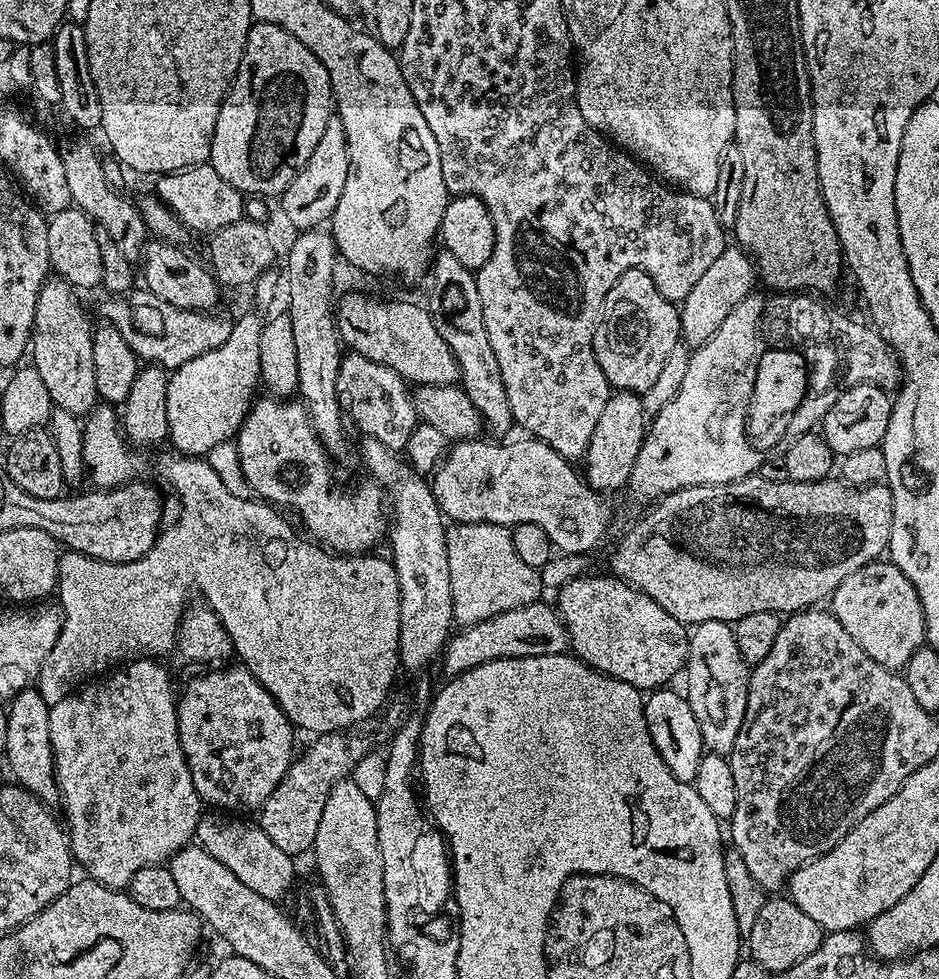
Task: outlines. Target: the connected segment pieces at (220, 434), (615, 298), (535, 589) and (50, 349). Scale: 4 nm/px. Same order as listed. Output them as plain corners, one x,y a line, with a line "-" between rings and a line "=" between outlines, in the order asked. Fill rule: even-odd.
250,310
233,321
230,337
221,347
173,369
167,384
166,412
169,443
179,455
206,456
214,446
231,441
248,416
260,386
259,339
265,315
=
637,268
626,270
606,294
592,339
594,358
606,374
609,389
637,394
650,390
666,358
680,343
679,307
660,293
650,274
=
470,523
449,525
447,534
447,557
449,559
453,621
462,628
496,617
522,605
537,603
543,595
539,569
529,566
515,553
511,529
505,525
=
59,278
45,280
38,294
32,323
30,364
42,377
42,386
46,386
53,405
82,418
97,407
100,395
94,382
92,345
94,324
88,321
84,308
76,296
79,296
77,289
67,284
65,280

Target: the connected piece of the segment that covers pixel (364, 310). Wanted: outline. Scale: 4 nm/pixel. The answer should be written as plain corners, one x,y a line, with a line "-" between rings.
352,292
341,300
339,297
334,311
340,343
345,349
396,371
409,385
456,384
459,381
458,362
450,346
442,342
442,334
438,334
432,315
423,303
388,300
383,304
372,296

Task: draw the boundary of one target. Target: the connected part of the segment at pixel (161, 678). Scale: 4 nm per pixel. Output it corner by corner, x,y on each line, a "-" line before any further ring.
152,658
131,661
123,665
122,670
113,671
103,678
96,678
85,683
66,698
62,698
62,702
51,705
48,710
50,742
52,743
52,753
56,759
56,785
60,787
60,798
65,816
63,819
66,821
68,842
72,846
72,859
79,867
81,864
88,871
85,873
91,879
105,884
107,888
127,889
128,883
134,878
134,874
138,874
138,870
155,864
167,865
177,852
181,852
183,848
187,848
193,843
196,827
202,815
202,801
194,790
194,782
190,778
188,763
180,745
178,718
176,717
178,696
175,691
172,693
172,680
168,677
167,670
160,664
163,663

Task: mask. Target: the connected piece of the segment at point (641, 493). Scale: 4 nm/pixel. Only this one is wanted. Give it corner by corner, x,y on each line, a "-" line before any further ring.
759,294
742,298
742,302
730,310
730,315
722,318
722,326
718,326
714,338
689,355
682,386
678,386
674,398
666,402
666,406
662,406
647,425
630,481
630,489
638,499
655,502
683,488
699,484
729,484
758,472
762,460
759,455
752,456
754,447
744,429
744,415
754,386
757,360
762,353
760,328
765,303
765,297

